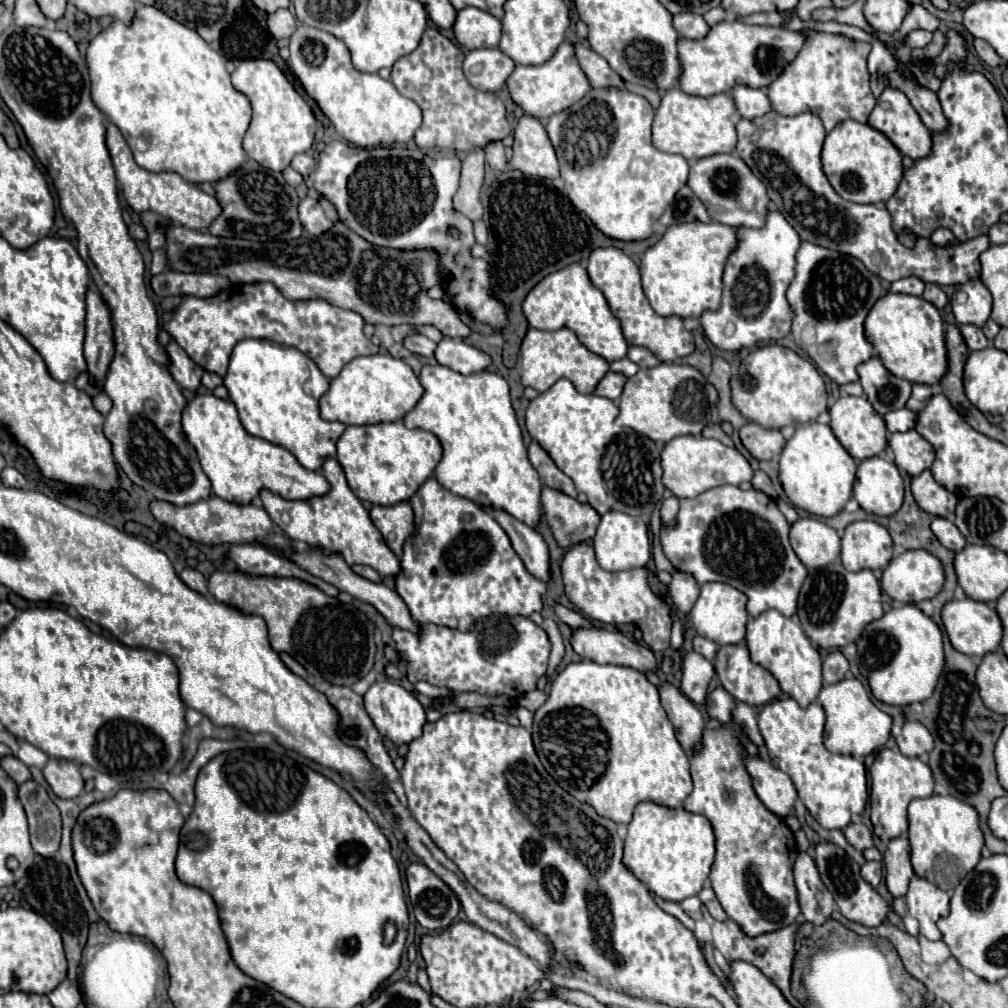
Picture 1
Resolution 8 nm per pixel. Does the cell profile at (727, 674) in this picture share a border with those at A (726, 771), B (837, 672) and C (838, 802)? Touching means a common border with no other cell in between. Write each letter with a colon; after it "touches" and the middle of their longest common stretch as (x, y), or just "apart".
A: apart
B: apart
C: touches (772, 700)

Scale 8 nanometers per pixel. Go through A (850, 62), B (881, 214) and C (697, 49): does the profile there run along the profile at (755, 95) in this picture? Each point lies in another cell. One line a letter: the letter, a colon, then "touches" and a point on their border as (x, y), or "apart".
A: touches (769, 99)
B: touches (757, 117)
C: touches (748, 86)

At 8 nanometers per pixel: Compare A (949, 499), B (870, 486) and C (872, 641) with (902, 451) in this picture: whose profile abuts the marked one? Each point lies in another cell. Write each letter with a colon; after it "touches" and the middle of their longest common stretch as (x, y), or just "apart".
A: touches (920, 472)
B: touches (898, 468)
C: apart

